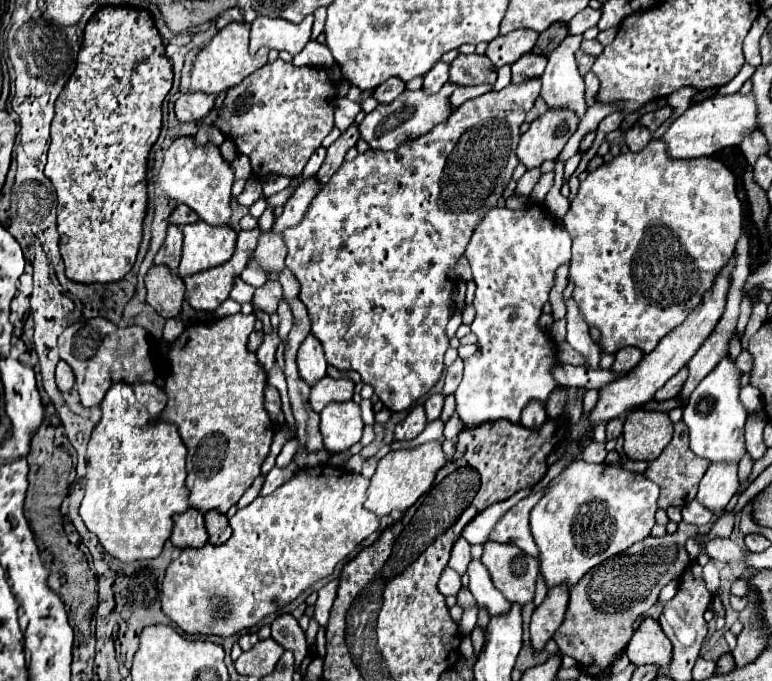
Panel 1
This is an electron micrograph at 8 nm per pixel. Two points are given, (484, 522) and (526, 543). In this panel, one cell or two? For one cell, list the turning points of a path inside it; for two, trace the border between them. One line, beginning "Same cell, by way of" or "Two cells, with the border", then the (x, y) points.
Two cells, with the border (489, 541), (490, 532), (493, 531), (498, 520), (501, 520), (502, 516), (510, 511), (510, 508), (513, 508), (520, 500), (523, 500), (527, 493)

